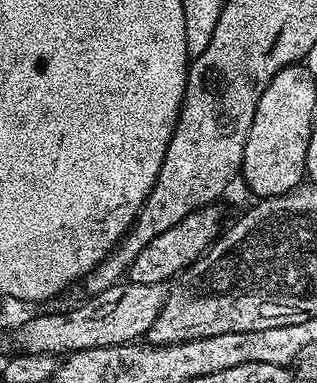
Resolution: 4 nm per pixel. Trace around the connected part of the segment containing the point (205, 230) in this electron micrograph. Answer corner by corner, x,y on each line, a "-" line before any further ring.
217,203
205,204
203,208
188,214
184,222
176,222
172,230
164,230
164,234
156,234
156,238
152,238
152,242
148,242
148,246
144,246
140,254
136,254
128,273
129,283
166,284
185,272
191,264
195,264
223,231
222,212
218,207

